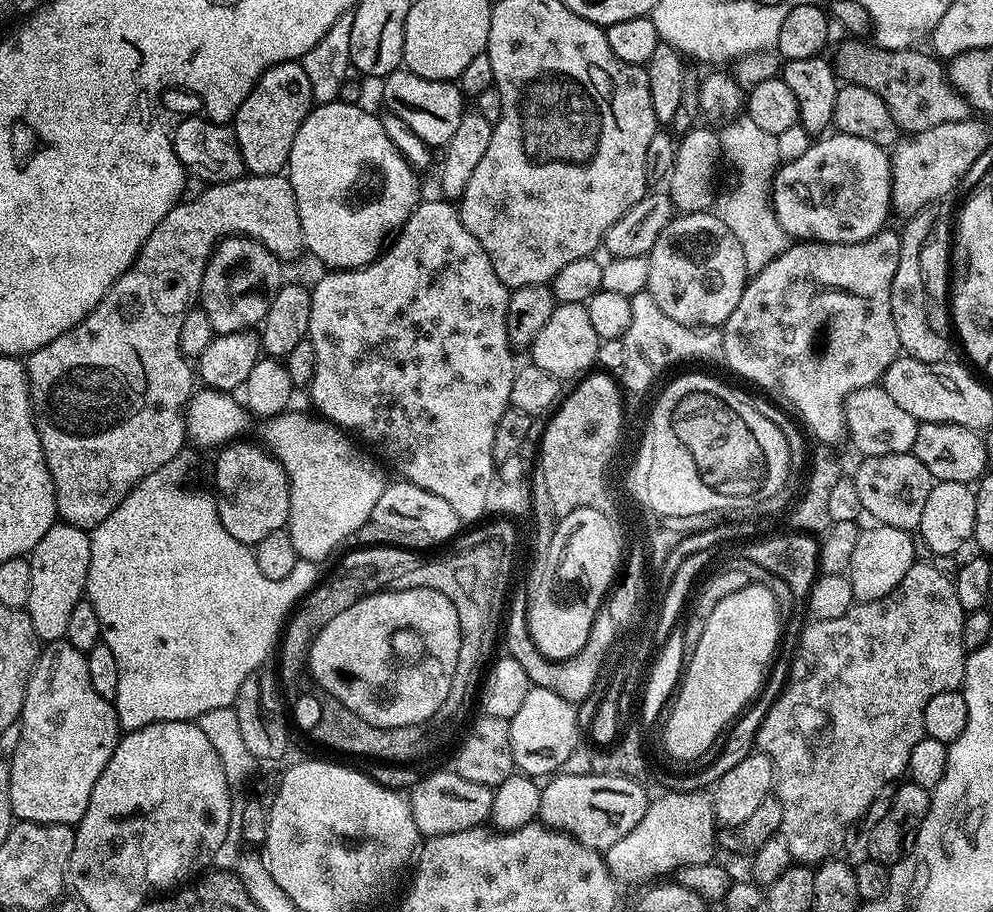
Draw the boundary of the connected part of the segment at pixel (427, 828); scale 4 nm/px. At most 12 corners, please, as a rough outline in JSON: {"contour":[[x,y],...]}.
{"contour":[[455,770],[410,791],[424,838],[481,827],[493,789]]}

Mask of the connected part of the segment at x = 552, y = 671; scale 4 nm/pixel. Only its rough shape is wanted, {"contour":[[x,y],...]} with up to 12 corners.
{"contour":[[602,606],[580,653],[551,660],[528,620],[513,621],[506,652],[529,685],[575,706],[594,690],[620,626]]}

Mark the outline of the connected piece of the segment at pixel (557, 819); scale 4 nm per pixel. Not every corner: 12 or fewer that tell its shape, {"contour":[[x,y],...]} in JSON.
{"contour":[[553,775],[539,819],[586,846],[622,842],[650,796],[631,776]]}

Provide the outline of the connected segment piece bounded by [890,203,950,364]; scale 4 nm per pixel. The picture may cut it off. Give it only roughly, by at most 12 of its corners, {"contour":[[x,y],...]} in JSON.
{"contour":[[939,203],[907,217],[890,282],[900,351],[943,364],[949,337],[930,327],[922,246]]}

